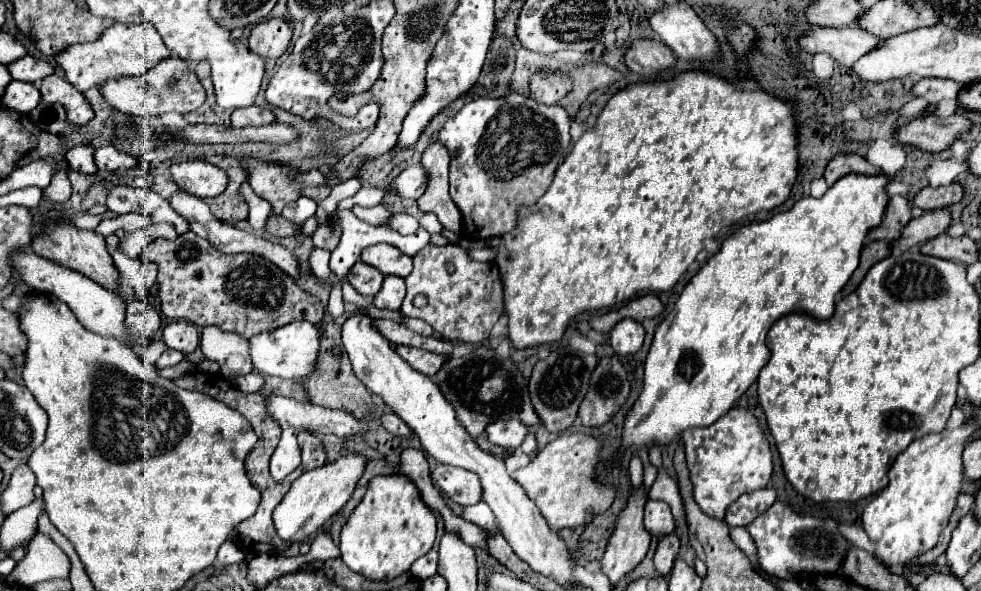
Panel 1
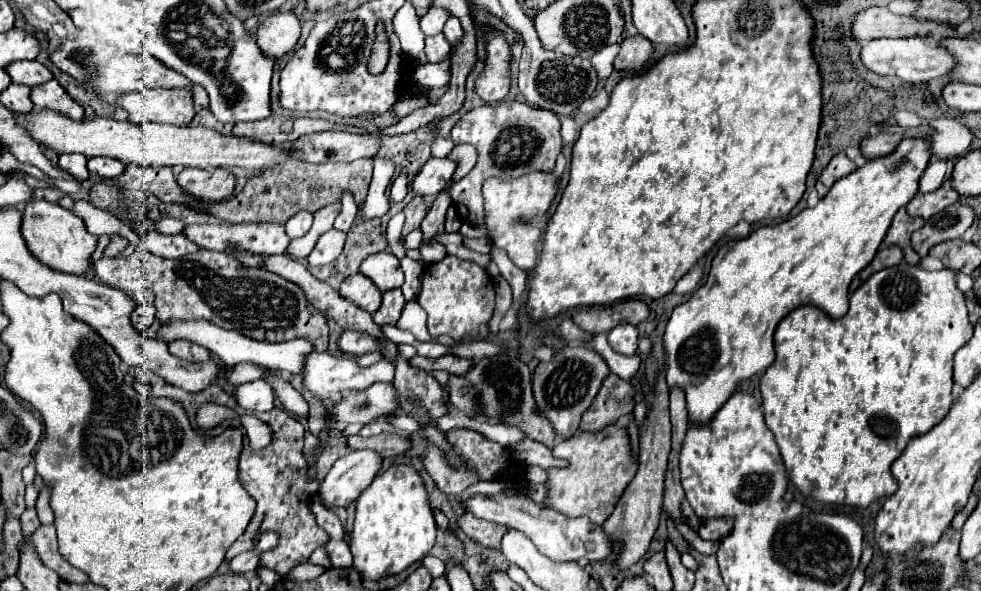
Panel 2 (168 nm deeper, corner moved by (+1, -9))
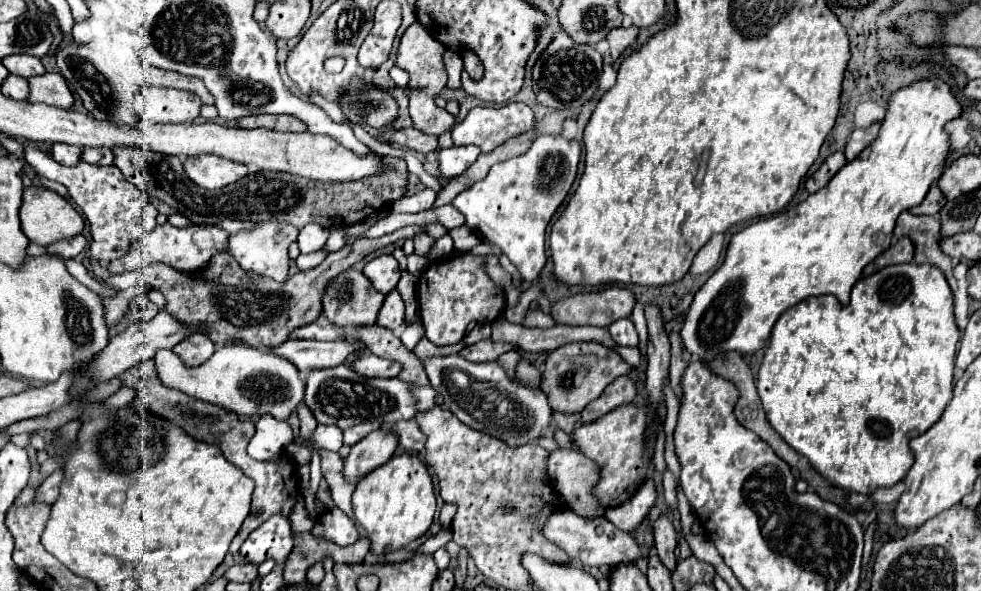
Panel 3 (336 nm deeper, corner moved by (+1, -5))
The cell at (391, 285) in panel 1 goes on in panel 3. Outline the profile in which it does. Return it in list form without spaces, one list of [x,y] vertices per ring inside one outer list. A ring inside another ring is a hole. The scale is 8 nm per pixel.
[[[397,289],[389,291],[387,297],[385,297],[385,303],[379,311],[379,317],[377,317],[377,323],[381,327],[387,327],[387,329],[397,329],[399,325],[403,325],[403,301],[401,301],[401,295]]]

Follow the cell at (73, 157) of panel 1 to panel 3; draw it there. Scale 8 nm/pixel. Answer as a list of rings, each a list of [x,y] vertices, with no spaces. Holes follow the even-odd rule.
[[[57,143],[57,145],[53,145],[51,151],[53,151],[53,159],[55,159],[57,163],[61,163],[61,165],[73,167],[73,165],[77,165],[77,163],[81,161],[81,149],[77,149],[77,147],[73,147],[73,145]]]

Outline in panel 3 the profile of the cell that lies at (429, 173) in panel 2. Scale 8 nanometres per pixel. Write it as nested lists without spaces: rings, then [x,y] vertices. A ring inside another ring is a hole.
[[[475,145],[441,149],[439,151],[439,173],[441,173],[441,177],[453,179],[453,177],[465,173],[467,167],[471,167],[475,163],[479,153],[481,153],[481,149],[477,149]]]

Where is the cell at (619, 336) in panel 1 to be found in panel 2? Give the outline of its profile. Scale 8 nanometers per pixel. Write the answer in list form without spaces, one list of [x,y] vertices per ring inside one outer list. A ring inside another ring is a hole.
[[[617,325],[609,333],[609,345],[621,355],[635,355],[637,341],[639,341],[639,333],[637,327],[633,325]]]

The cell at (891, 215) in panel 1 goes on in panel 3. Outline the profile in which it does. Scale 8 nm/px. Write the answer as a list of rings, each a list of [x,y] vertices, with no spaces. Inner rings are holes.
[[[909,211],[901,213],[897,219],[893,237],[909,237],[915,245],[915,263],[929,263],[941,269],[947,275],[949,285],[955,289],[955,279],[951,275],[953,261],[939,249],[939,219],[927,215],[911,215]]]

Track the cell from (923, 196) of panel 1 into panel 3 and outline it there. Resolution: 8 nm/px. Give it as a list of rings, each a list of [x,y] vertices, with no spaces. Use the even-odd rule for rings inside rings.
[[[933,185],[933,187],[929,189],[929,193],[925,195],[923,203],[917,205],[917,207],[913,207],[913,209],[909,209],[909,211],[911,211],[913,215],[937,215],[939,209],[941,209],[945,203],[947,203],[945,195],[941,193],[941,189],[939,189],[937,185]]]

